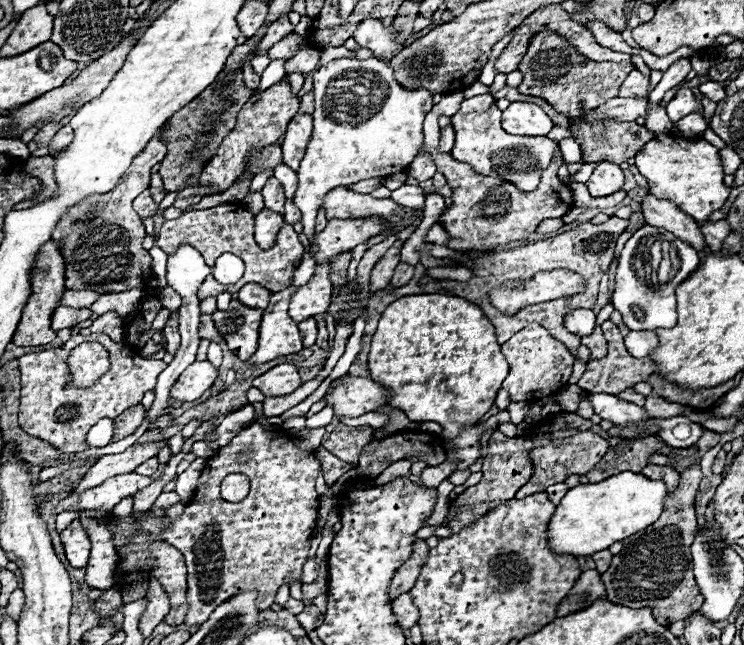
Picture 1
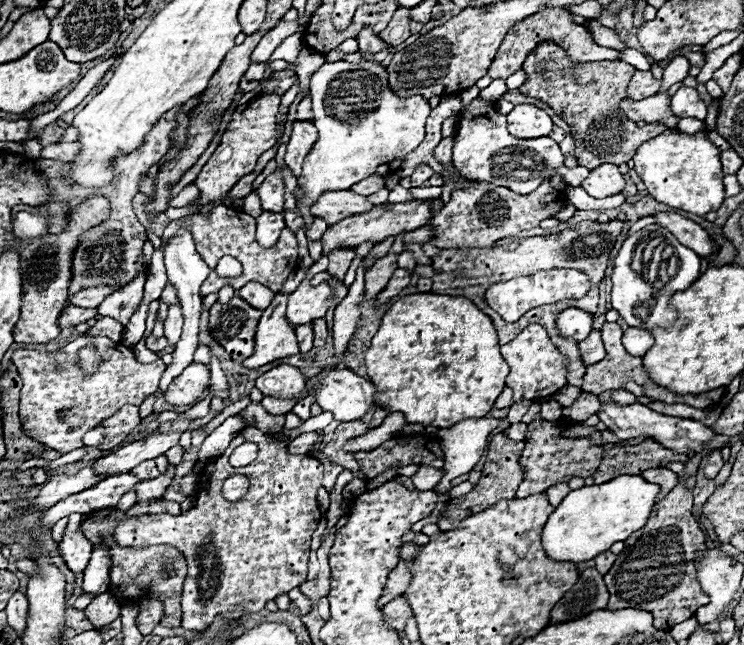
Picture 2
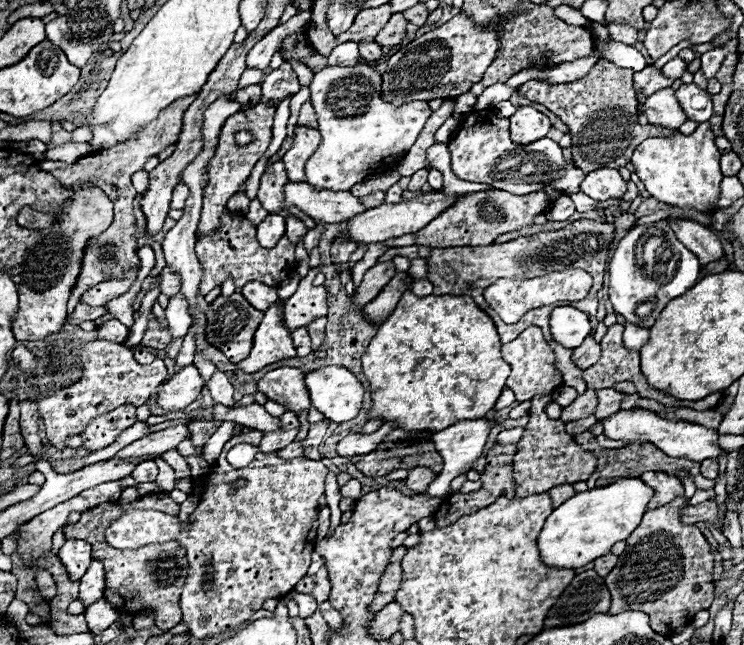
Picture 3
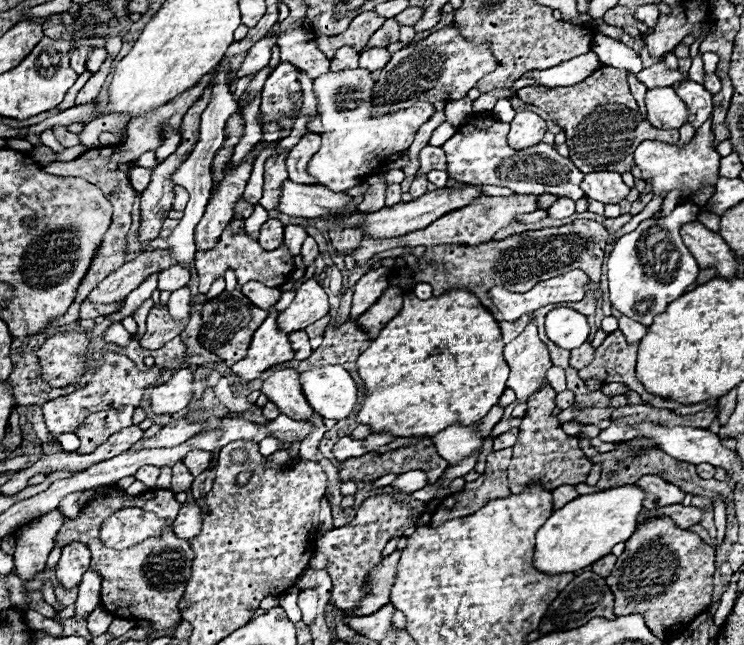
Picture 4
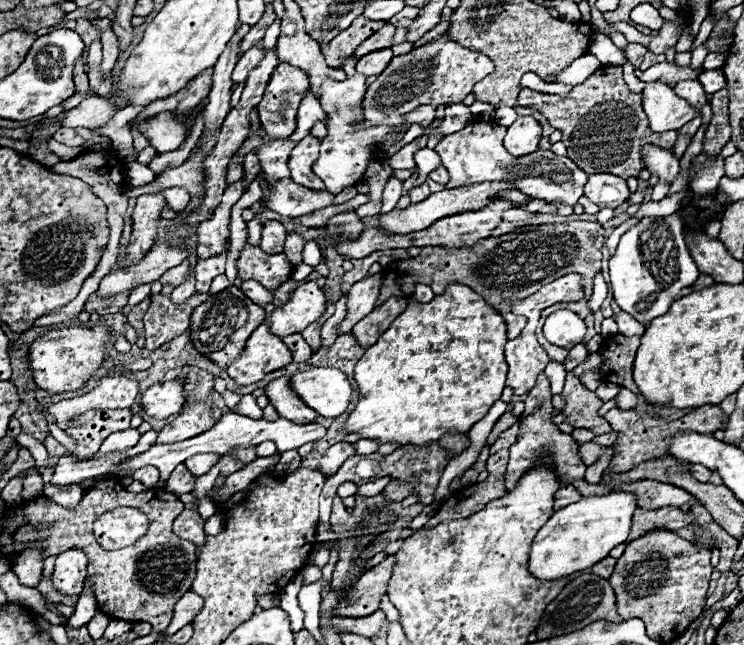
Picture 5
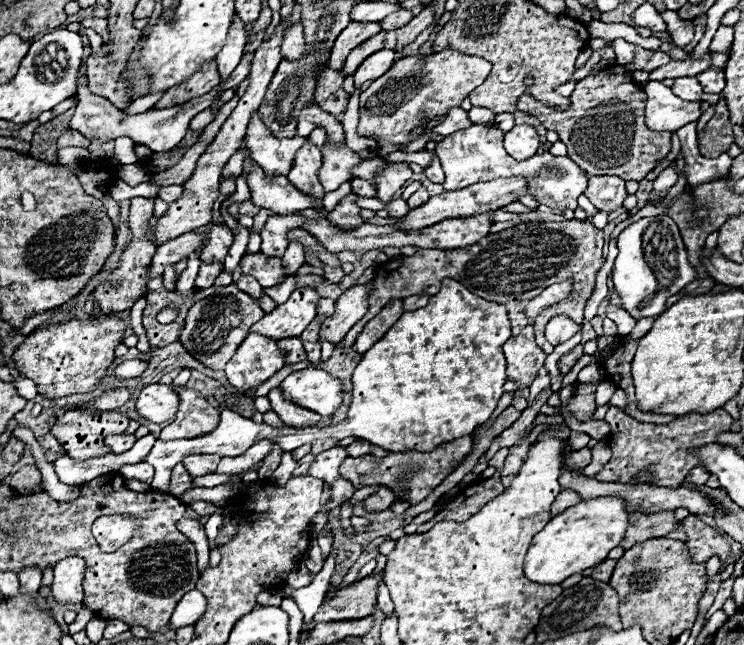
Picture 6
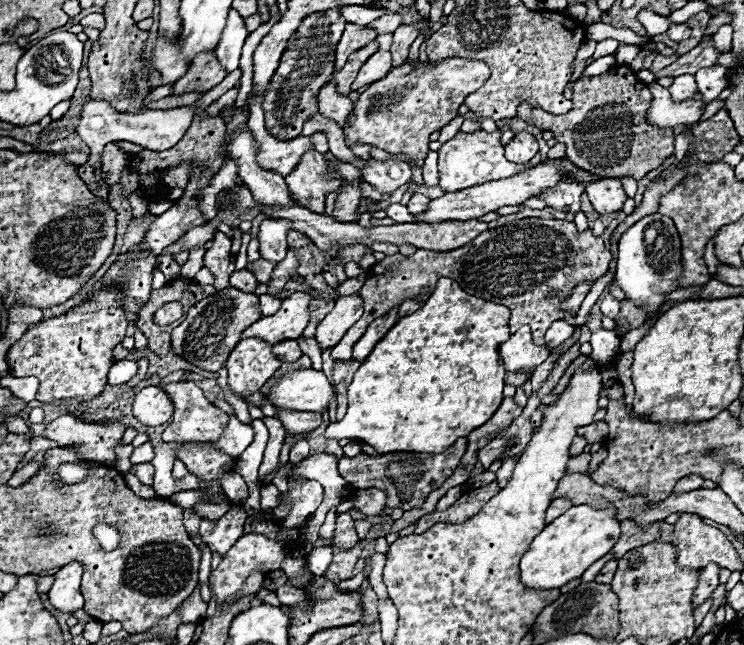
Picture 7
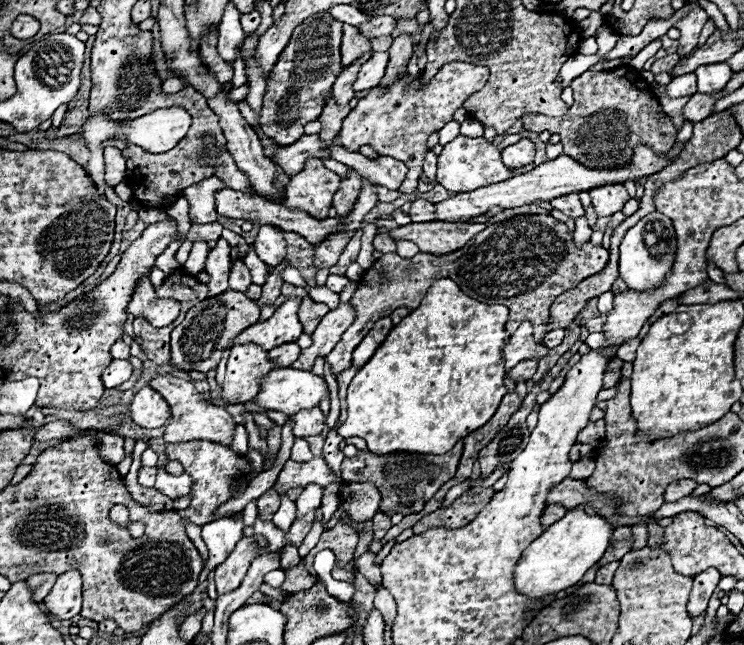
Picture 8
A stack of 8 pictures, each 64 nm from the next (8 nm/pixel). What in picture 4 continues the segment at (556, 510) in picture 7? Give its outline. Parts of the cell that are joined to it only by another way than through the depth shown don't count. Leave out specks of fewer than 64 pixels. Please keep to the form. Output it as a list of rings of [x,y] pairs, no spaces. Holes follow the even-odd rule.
[[[564,484],[564,486],[554,488],[554,490],[552,490],[552,496],[554,496],[554,510],[558,510],[558,508],[566,506],[566,502],[572,502],[574,498],[578,498],[580,494],[576,492],[576,488],[574,488],[574,486]]]

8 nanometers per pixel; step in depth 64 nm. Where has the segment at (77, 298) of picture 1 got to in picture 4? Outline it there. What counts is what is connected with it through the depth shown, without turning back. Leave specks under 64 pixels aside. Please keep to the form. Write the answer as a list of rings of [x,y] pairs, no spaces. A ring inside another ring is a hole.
[[[152,250],[142,252],[134,260],[126,262],[118,270],[114,270],[110,276],[106,276],[88,296],[92,302],[116,302],[118,298],[126,298],[134,288],[138,288],[148,276],[160,274],[162,270],[168,270],[176,266],[178,262],[172,258],[168,250]]]

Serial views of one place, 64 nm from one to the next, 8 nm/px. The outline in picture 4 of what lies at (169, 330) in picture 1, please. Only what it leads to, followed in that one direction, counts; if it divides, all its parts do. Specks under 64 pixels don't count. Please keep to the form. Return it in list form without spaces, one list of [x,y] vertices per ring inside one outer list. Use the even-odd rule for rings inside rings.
[[[182,286],[172,292],[172,296],[168,300],[168,310],[174,320],[188,320],[190,318],[190,314],[188,314],[190,298],[192,298],[192,292],[188,286]]]

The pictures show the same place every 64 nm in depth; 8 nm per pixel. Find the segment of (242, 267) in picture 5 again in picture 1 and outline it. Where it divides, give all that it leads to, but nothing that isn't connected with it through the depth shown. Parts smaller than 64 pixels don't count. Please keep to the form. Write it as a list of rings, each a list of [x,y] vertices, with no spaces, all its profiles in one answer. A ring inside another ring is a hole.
[[[220,204],[220,206],[208,208],[208,210],[192,210],[192,212],[184,212],[176,220],[166,220],[160,228],[156,244],[164,252],[172,252],[172,250],[176,250],[176,246],[182,240],[190,242],[190,246],[194,246],[204,256],[208,266],[214,266],[216,258],[224,252],[232,252],[232,254],[240,256],[246,264],[246,272],[236,284],[224,286],[224,284],[218,284],[214,280],[214,276],[208,276],[208,280],[204,280],[204,284],[198,290],[200,300],[204,300],[206,296],[218,296],[220,292],[232,292],[234,294],[248,282],[256,282],[256,284],[260,284],[260,286],[264,286],[272,292],[284,290],[284,288],[290,286],[294,270],[298,268],[298,264],[302,262],[302,256],[304,256],[304,246],[300,244],[298,234],[294,232],[294,228],[290,224],[282,226],[282,230],[278,232],[276,244],[270,250],[262,250],[254,242],[254,214],[250,214],[240,204]]]

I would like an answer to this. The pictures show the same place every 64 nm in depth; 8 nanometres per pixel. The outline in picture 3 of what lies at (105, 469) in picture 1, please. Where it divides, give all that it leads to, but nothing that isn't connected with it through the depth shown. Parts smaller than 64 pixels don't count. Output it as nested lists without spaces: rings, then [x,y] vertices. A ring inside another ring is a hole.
[[[186,424],[170,426],[166,430],[148,434],[144,438],[128,444],[116,456],[120,456],[120,458],[142,458],[142,456],[148,456],[148,454],[162,454],[162,452],[176,448],[180,442],[184,442],[190,436],[192,436],[192,432],[188,430]]]

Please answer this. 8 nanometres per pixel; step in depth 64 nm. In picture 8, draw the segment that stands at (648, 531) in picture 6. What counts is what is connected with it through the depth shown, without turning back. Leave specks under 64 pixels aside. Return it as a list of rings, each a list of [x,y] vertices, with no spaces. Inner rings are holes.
[[[620,526],[614,530],[612,538],[610,538],[610,546],[606,550],[606,554],[598,560],[596,568],[608,564],[608,562],[614,562],[614,560],[622,560],[622,556],[630,550],[632,542],[630,542],[630,528],[628,526]]]

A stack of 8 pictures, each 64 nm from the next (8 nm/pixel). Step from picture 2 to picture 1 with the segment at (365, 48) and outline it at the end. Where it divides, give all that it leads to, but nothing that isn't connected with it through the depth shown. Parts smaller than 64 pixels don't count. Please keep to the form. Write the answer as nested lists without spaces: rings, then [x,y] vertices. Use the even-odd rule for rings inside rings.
[[[368,18],[364,22],[358,24],[356,32],[354,32],[354,40],[362,46],[372,50],[376,56],[392,56],[396,54],[400,48],[404,48],[404,44],[396,44],[394,42],[394,34],[390,32],[390,28],[384,28],[382,22]]]

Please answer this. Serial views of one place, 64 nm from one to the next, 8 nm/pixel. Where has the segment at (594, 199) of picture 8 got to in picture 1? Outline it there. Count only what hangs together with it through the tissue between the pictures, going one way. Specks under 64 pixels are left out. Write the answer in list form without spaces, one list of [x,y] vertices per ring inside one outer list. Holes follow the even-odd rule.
[[[600,162],[596,166],[596,170],[592,172],[590,180],[586,182],[588,192],[594,198],[602,198],[602,196],[614,194],[614,192],[622,190],[622,184],[624,184],[624,174],[622,174],[620,166],[612,164],[612,162]]]

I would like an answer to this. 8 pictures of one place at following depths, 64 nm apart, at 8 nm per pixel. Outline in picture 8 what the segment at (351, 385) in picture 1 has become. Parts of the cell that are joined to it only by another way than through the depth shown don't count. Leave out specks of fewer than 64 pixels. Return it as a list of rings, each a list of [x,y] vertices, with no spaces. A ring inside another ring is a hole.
[[[274,368],[262,376],[254,402],[260,410],[276,410],[290,416],[298,410],[316,408],[324,394],[326,384],[320,376],[308,370]]]

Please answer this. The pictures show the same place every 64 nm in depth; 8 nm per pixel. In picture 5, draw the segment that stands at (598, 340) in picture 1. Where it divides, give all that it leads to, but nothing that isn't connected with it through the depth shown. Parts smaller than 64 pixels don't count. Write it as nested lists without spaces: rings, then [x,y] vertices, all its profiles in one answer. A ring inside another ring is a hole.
[[[576,344],[576,346],[568,352],[568,356],[566,356],[566,360],[564,360],[564,368],[566,368],[566,370],[576,368],[580,362],[586,360],[586,356],[588,356],[586,346],[584,346],[584,344]]]

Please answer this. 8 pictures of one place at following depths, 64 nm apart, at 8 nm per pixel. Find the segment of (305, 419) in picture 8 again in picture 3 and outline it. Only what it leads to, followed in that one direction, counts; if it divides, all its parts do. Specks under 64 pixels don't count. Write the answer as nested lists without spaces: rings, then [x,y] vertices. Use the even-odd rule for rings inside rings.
[[[290,366],[272,370],[258,382],[258,392],[266,394],[268,400],[282,404],[288,412],[294,412],[294,414],[310,412],[312,404],[310,404],[302,374],[304,372]]]

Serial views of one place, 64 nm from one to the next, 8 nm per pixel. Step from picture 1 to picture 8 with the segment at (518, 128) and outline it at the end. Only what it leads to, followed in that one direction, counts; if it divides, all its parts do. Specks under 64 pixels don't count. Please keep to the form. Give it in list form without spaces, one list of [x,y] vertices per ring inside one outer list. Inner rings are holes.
[[[522,138],[520,142],[516,142],[512,146],[506,146],[502,150],[502,162],[506,166],[510,166],[512,170],[520,170],[520,168],[524,168],[524,166],[534,162],[534,152],[536,152],[534,144],[530,140]]]

